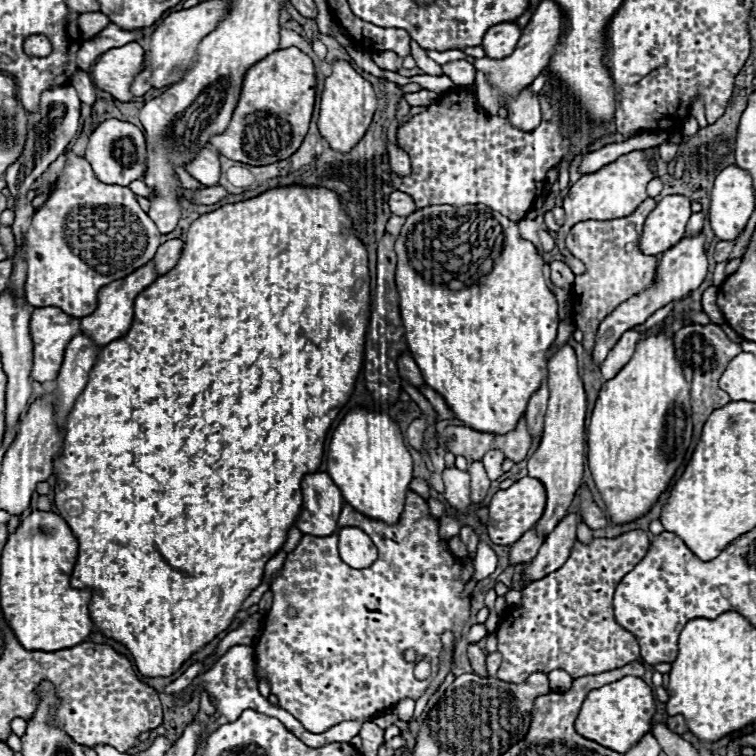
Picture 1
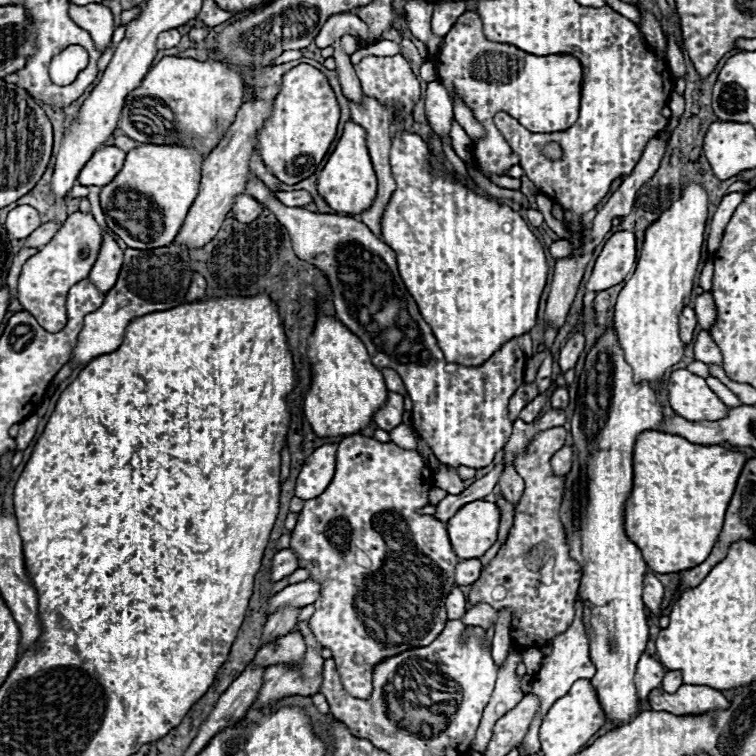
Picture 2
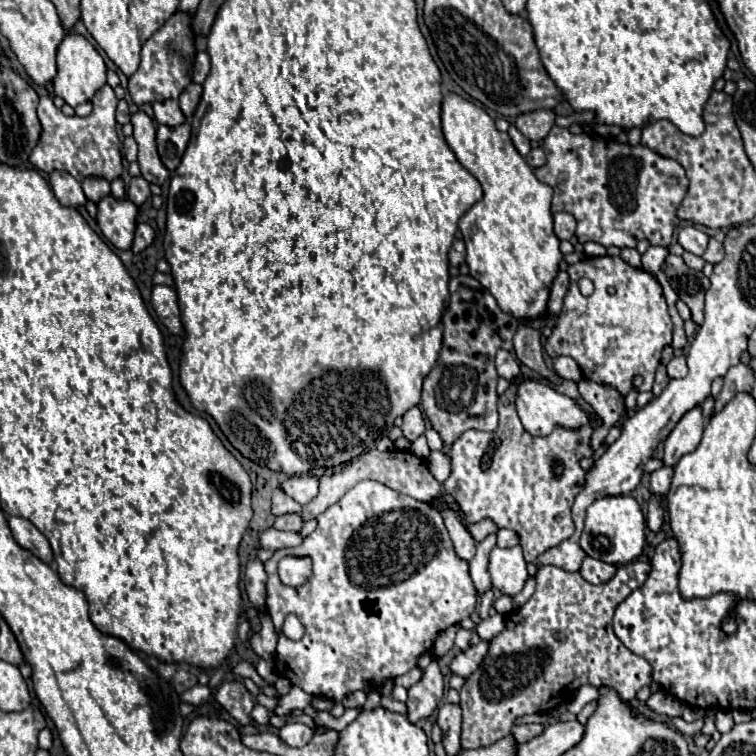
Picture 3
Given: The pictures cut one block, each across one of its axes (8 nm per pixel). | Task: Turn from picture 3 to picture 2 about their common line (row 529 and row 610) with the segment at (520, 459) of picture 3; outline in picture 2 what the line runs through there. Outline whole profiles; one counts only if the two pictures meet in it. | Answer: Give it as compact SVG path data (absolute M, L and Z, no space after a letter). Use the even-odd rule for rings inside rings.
M548 428L534 436L528 448L514 458L514 468L524 480L524 494L514 510L514 524L508 532L506 542L500 546L498 554L482 568L480 578L470 586L468 602L472 606L486 602L496 610L510 610L510 638L514 650L520 654L528 648L544 648L552 638L566 632L574 620L574 602L578 600L578 588L582 578L582 568L576 560L570 558L570 544L564 532L564 526L558 516L558 508L564 496L564 476L556 476L550 466L550 458L564 446L566 430L564 428Z

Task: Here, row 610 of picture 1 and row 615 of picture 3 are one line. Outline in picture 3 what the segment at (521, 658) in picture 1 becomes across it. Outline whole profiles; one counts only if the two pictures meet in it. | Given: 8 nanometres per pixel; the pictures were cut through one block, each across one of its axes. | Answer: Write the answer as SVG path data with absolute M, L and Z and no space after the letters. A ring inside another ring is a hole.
M634 560L618 566L610 582L594 586L578 572L540 566L536 592L522 608L506 614L504 630L490 640L484 662L460 690L462 748L494 744L512 732L516 718L552 712L568 700L570 690L574 694L584 684L612 686L624 700L634 700L636 692L652 682L652 666L616 638L612 616L616 606L646 582L648 572L648 562Z

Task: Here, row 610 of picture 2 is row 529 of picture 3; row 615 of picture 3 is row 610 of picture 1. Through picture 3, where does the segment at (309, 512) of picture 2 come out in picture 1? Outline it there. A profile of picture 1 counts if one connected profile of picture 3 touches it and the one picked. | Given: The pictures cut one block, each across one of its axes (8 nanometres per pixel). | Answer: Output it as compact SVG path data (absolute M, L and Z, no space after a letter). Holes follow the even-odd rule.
M406 492L406 506L396 524L384 524L380 520L360 516L360 512L356 512L350 504L344 504L338 528L348 526L356 526L372 538L378 548L376 562L368 568L354 570L340 560L338 534L304 534L300 544L286 556L282 570L274 574L270 584L274 602L264 618L262 634L254 646L256 676L268 678L272 694L278 696L278 704L310 732L324 732L344 720L366 720L384 708L394 708L394 704L404 698L418 700L440 670L440 636L452 630L456 646L472 608L472 596L462 598L466 586L460 580L462 560L454 556L446 540L440 538L438 520L430 516L428 502L416 492ZM280 592L284 592L286 598L280 598ZM288 608L294 608L296 616L288 616ZM408 648L416 650L416 662L426 660L432 664L428 680L416 680L414 670L402 670L402 654Z

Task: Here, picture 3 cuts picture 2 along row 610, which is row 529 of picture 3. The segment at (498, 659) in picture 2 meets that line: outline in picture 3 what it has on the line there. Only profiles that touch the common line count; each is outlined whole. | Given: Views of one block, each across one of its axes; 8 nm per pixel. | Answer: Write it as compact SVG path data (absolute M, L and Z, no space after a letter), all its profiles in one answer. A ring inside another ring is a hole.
M498 530L498 546L500 548L510 548L510 546L516 546L518 544L518 536L512 532L512 530Z

